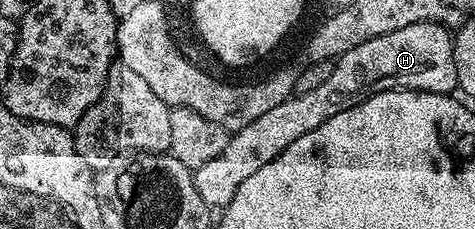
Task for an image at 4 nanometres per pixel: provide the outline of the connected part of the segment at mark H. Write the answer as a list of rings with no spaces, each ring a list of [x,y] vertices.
[[[442,22],[409,24],[405,28],[397,28],[397,32],[365,40],[365,44],[357,44],[357,48],[349,48],[349,52],[339,55],[330,77],[313,92],[294,93],[277,104],[277,108],[269,108],[269,112],[253,120],[253,124],[245,124],[245,128],[234,131],[228,137],[221,156],[209,160],[209,164],[201,164],[201,168],[193,171],[195,187],[209,208],[222,208],[233,200],[237,188],[241,188],[241,184],[245,184],[253,172],[265,168],[269,160],[281,156],[281,152],[285,152],[293,140],[305,136],[305,132],[313,132],[313,128],[321,128],[325,120],[333,120],[337,112],[345,112],[345,108],[353,108],[366,98],[386,90],[451,94],[456,87],[453,34]]]

